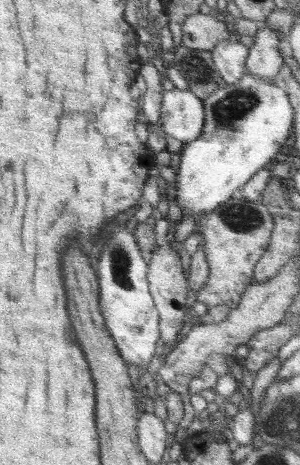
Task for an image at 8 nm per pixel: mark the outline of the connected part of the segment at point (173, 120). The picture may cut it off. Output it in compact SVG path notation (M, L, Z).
M188 89L163 92L158 122L168 136L183 144L192 142L202 134L204 121L203 99Z

